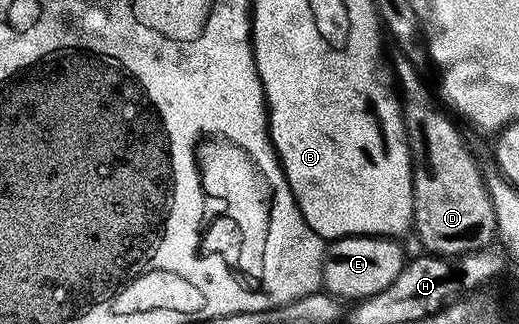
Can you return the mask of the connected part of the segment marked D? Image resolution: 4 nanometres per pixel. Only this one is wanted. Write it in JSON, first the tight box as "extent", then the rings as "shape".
{"extent":[390,53,496,258],"shape":[[[393,53],[390,58],[390,69],[395,85],[398,87],[400,107],[404,113],[404,130],[408,133],[408,147],[412,149],[412,195],[414,196],[414,212],[412,224],[414,234],[420,237],[427,253],[441,258],[456,258],[459,254],[469,254],[475,250],[483,250],[493,245],[496,233],[496,217],[494,216],[494,200],[490,200],[490,192],[486,188],[484,170],[476,163],[470,147],[464,143],[460,130],[443,114],[437,95],[428,91],[426,83],[420,79],[417,63],[411,62],[404,54]]]}

